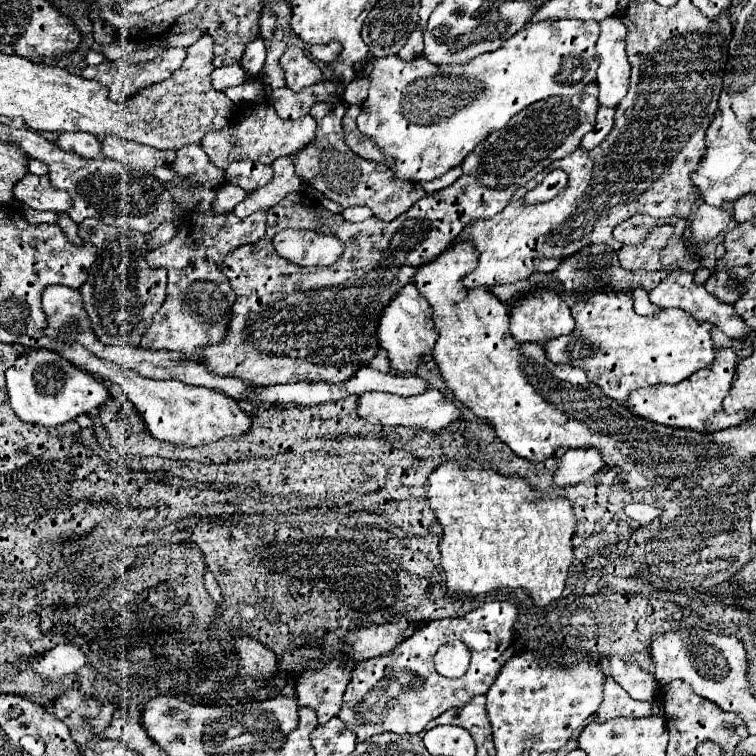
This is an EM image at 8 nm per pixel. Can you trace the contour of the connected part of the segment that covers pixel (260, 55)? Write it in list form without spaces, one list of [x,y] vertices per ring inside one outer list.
[[[256,38],[252,44],[246,46],[240,66],[246,70],[246,74],[250,74],[252,78],[258,78],[262,74],[264,58],[266,58],[266,44],[262,38]]]

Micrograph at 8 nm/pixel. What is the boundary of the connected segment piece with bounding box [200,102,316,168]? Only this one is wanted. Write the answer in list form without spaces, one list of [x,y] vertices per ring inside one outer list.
[[[270,102],[250,104],[244,108],[244,112],[248,112],[246,118],[240,118],[238,112],[232,116],[232,128],[224,128],[220,132],[206,134],[204,140],[200,142],[200,146],[204,148],[204,152],[208,154],[208,158],[214,166],[228,168],[230,162],[242,160],[242,158],[260,160],[262,164],[270,166],[276,158],[292,156],[314,140],[316,120],[312,116],[302,116],[296,122],[294,120],[282,120]]]

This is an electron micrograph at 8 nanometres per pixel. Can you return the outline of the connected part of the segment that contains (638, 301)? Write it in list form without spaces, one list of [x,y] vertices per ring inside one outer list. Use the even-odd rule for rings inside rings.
[[[634,290],[632,296],[634,296],[636,314],[640,314],[640,316],[658,316],[662,312],[660,306],[656,306],[656,304],[652,304],[648,300],[648,292],[646,290]]]

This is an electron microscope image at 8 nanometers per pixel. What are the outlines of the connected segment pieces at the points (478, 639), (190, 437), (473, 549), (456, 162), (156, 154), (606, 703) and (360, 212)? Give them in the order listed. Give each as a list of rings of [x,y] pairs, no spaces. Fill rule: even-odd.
[[[486,602],[466,616],[428,622],[420,626],[410,638],[400,642],[394,652],[358,662],[350,684],[346,686],[338,718],[350,726],[358,740],[382,732],[422,732],[430,720],[438,718],[448,708],[462,706],[472,696],[488,692],[502,668],[502,654],[512,642],[516,614],[518,610],[512,602]],[[450,640],[464,642],[472,652],[468,674],[456,680],[440,676],[434,668],[436,650]]]
[[[52,344],[54,352],[60,352],[66,360],[72,360],[74,366],[84,368],[90,374],[98,374],[100,378],[110,378],[112,384],[120,386],[124,394],[132,400],[136,410],[140,412],[142,420],[146,422],[150,434],[162,442],[174,446],[202,446],[222,438],[240,438],[250,430],[250,416],[242,412],[236,400],[226,398],[216,390],[208,390],[202,386],[188,386],[176,380],[148,380],[132,370],[124,370],[114,362],[104,362],[100,358],[92,358],[82,346],[56,346]]]
[[[444,462],[442,466],[438,466],[430,478],[428,478],[428,504],[430,508],[434,510],[434,516],[438,518],[444,534],[440,538],[440,554],[442,554],[442,568],[446,572],[446,580],[448,580],[448,590],[452,594],[466,594],[466,596],[478,596],[482,592],[490,592],[494,588],[524,588],[534,606],[548,606],[552,600],[560,598],[564,588],[566,588],[566,576],[568,576],[568,568],[574,560],[574,554],[572,554],[572,536],[574,536],[574,530],[576,530],[576,518],[574,518],[574,512],[572,512],[572,506],[566,498],[536,498],[536,492],[518,476],[502,476],[494,470],[460,470],[458,462]]]
[[[548,20],[538,22],[536,26],[524,26],[518,34],[506,38],[502,46],[494,52],[484,52],[468,64],[452,66],[432,66],[426,58],[416,56],[410,62],[400,60],[398,56],[376,58],[372,64],[370,94],[362,104],[358,116],[358,130],[370,136],[380,152],[388,156],[386,168],[396,180],[422,182],[434,180],[448,172],[454,166],[460,166],[464,158],[486,140],[492,132],[504,128],[514,114],[526,106],[550,98],[550,96],[574,96],[588,82],[596,80],[598,70],[598,42],[600,26],[596,22],[584,20]]]
[[[108,136],[102,140],[102,156],[116,160],[116,162],[128,166],[130,170],[150,172],[156,166],[168,166],[176,158],[176,152],[156,150],[152,146],[144,146],[144,144],[136,144],[136,142],[124,142],[122,138]]]
[[[608,676],[604,682],[604,698],[598,708],[598,712],[592,716],[594,722],[604,722],[612,720],[616,716],[650,716],[650,702],[638,702],[628,696],[628,692],[612,678]]]
[[[354,206],[354,208],[342,210],[342,216],[344,216],[346,220],[350,220],[350,222],[362,222],[362,220],[366,220],[366,218],[372,216],[372,210],[368,210],[366,206],[364,206],[364,208]]]

